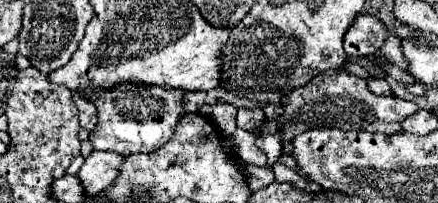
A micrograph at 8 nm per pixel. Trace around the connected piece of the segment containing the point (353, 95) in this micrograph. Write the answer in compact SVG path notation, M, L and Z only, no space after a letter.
M326 70L316 74L306 86L300 86L298 90L292 90L286 96L284 114L270 120L264 118L264 122L256 128L256 134L280 134L282 146L290 144L296 136L314 130L314 128L340 128L340 130L352 130L352 132L382 132L382 134L394 134L400 132L400 122L408 114L414 114L418 106L414 102L402 100L398 96L378 96L368 90L366 80L342 72L342 70Z

